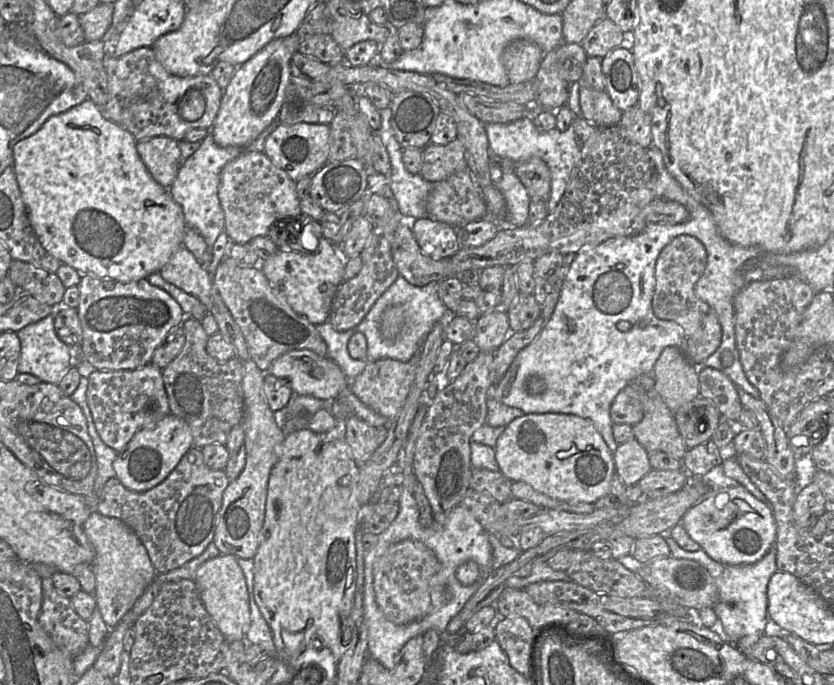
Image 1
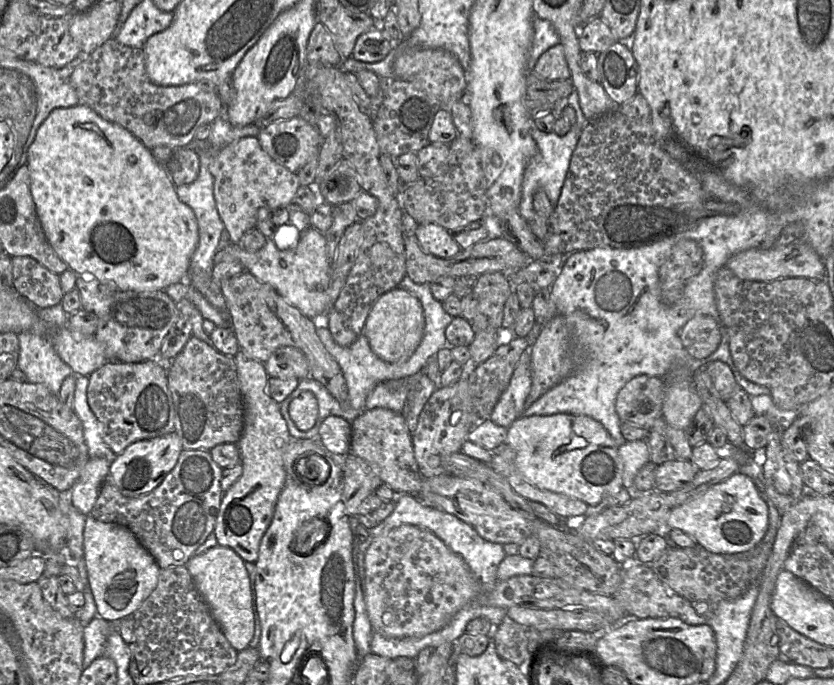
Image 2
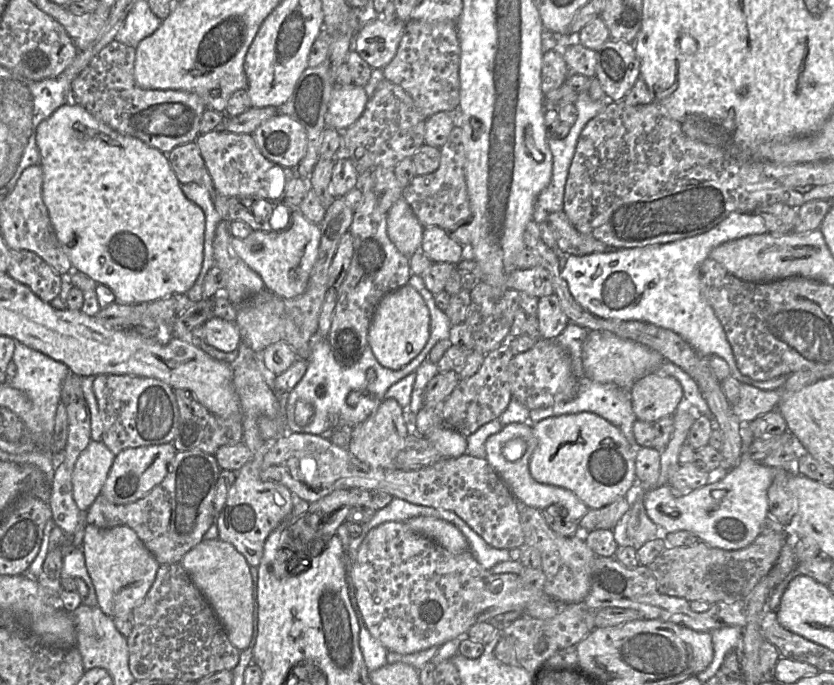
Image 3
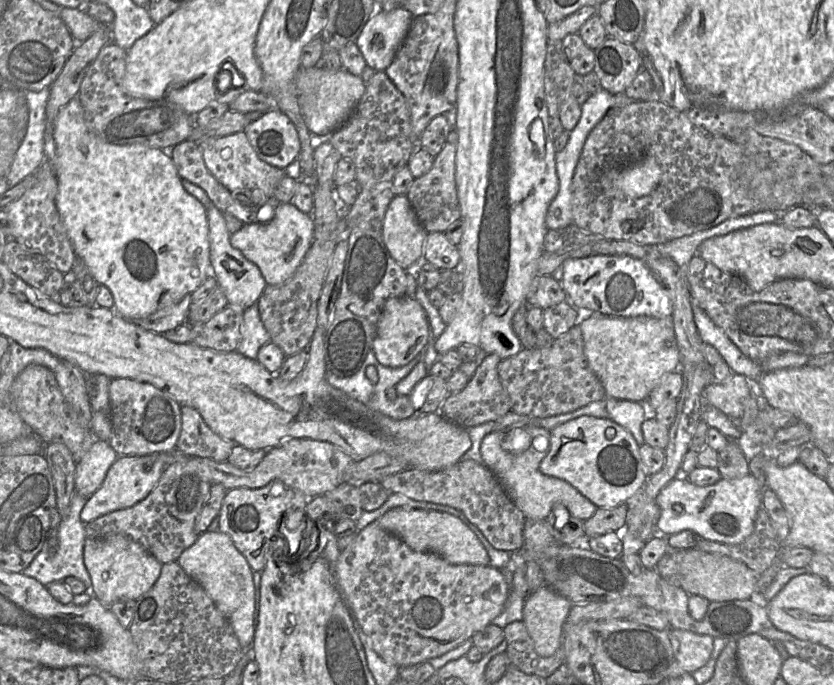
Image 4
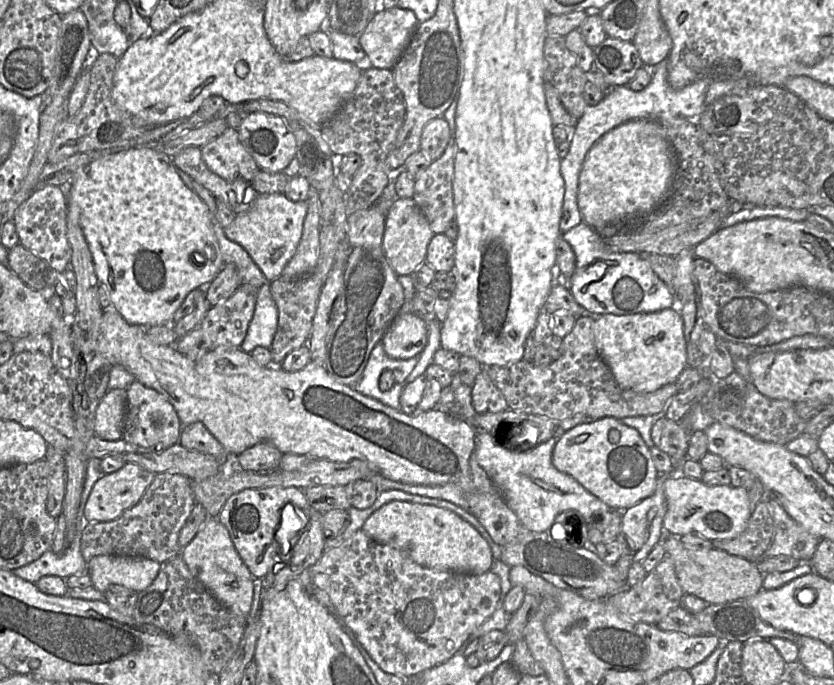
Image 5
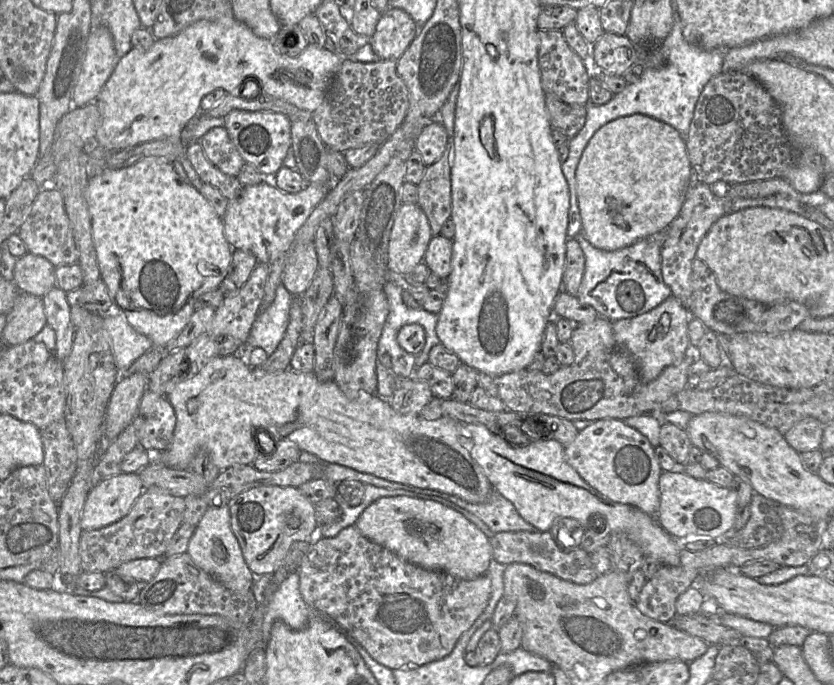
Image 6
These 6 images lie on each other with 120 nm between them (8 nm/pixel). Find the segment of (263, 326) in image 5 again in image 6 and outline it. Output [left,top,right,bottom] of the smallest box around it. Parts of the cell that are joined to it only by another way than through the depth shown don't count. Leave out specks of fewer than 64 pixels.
[246,284,294,356]

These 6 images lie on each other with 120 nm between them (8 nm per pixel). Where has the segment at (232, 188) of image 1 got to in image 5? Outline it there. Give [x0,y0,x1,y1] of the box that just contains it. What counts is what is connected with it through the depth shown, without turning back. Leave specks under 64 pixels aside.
[201,128,260,183]

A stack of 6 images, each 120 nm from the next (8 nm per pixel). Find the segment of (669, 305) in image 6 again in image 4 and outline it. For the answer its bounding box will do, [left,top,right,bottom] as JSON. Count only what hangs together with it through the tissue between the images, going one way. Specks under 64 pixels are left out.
[577,313,680,403]

